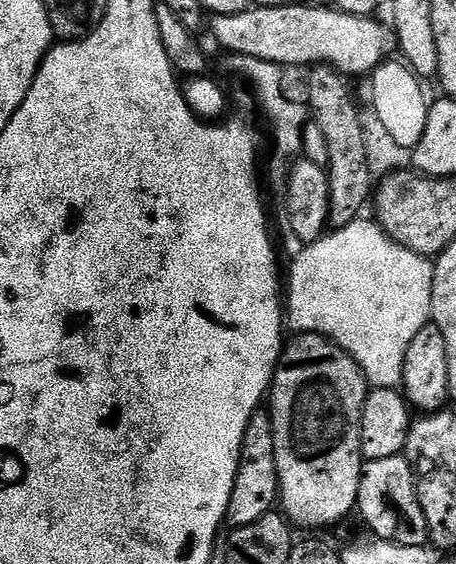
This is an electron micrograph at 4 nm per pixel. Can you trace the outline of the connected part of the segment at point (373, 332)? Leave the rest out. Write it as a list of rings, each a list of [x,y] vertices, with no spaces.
[[[359,220],[348,224],[339,230],[330,230],[325,236],[315,242],[303,245],[302,251],[294,258],[290,266],[290,291],[284,294],[284,318],[294,329],[295,335],[299,334],[323,334],[325,338],[332,339],[341,350],[346,350],[356,360],[356,364],[362,369],[362,375],[366,377],[371,387],[380,390],[393,390],[402,385],[402,365],[404,364],[404,352],[408,352],[408,344],[416,337],[416,332],[424,328],[430,321],[430,305],[432,304],[432,276],[434,275],[434,263],[423,254],[412,252],[400,244],[396,244],[382,231],[377,221]]]

